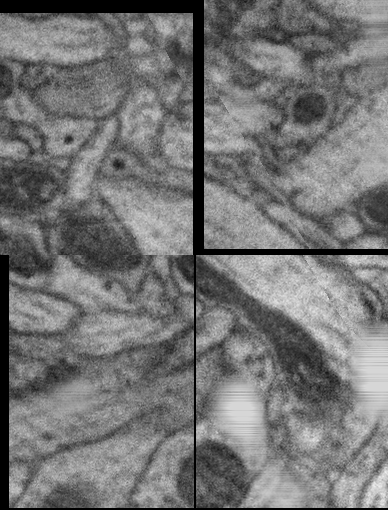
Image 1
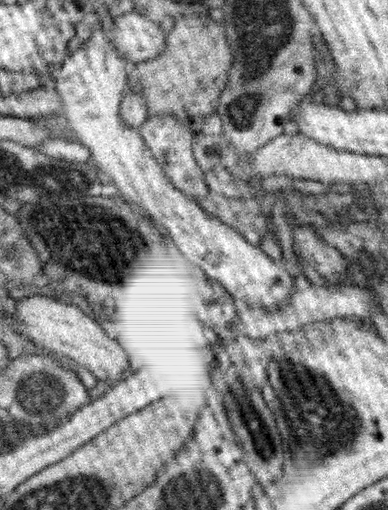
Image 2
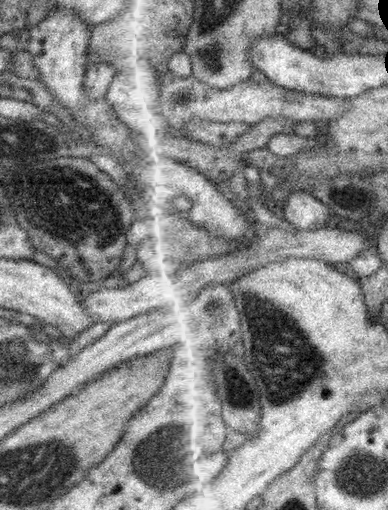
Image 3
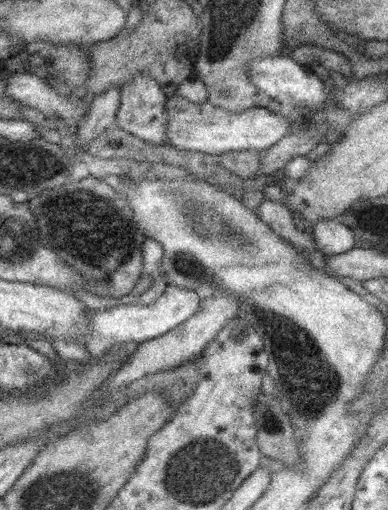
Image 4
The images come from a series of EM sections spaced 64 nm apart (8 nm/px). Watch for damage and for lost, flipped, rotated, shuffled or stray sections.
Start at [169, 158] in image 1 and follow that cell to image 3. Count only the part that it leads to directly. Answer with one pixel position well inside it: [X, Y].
[184, 100]

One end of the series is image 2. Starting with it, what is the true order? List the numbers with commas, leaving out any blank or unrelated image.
2, 3, 4, 1

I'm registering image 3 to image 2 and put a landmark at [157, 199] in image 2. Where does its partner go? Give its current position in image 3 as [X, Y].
[129, 159]

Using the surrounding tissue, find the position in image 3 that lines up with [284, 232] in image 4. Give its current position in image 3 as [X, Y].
[263, 208]

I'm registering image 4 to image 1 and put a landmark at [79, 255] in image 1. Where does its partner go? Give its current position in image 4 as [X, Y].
[65, 249]

